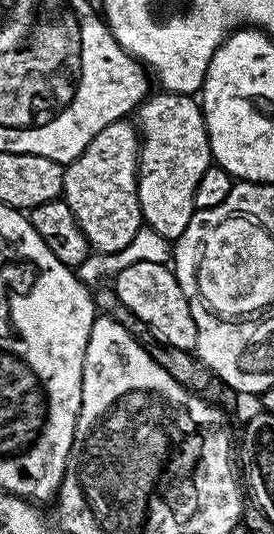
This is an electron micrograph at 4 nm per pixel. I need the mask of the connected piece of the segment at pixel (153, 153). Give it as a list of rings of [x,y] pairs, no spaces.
[[[160,92],[152,98],[146,97],[135,111],[135,122],[139,127],[141,154],[137,158],[137,195],[144,225],[168,240],[183,236],[195,210],[195,187],[203,172],[213,162],[209,147],[209,133],[205,127],[205,113],[196,97],[184,92]]]

